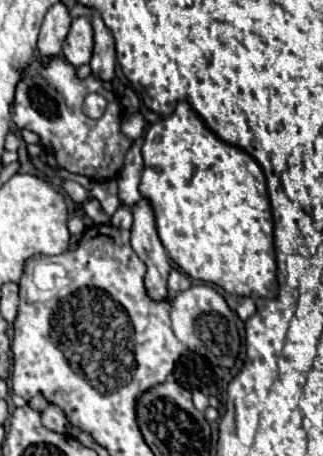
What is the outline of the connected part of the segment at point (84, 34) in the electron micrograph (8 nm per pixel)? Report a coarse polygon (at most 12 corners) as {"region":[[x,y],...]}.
{"region":[[85,16],[71,22],[63,58],[79,68],[89,64],[93,28]]}

